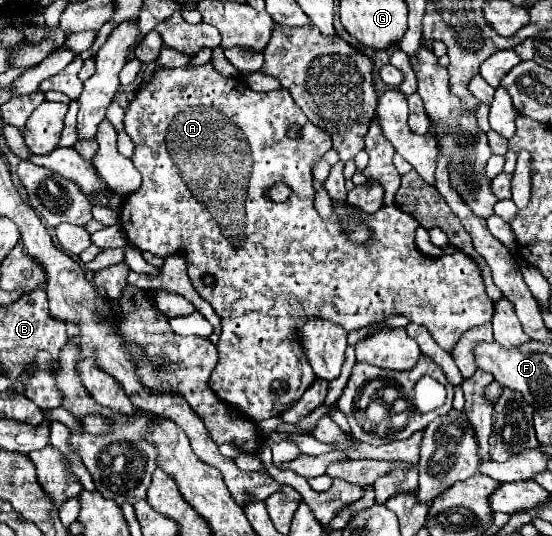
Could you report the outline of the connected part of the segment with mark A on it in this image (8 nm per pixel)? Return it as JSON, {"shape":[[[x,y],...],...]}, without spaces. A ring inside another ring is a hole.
{"shape":[[[207,61],[205,65],[185,65],[185,67],[177,67],[177,69],[161,67],[151,75],[149,83],[143,85],[137,91],[137,95],[133,97],[133,101],[127,105],[127,109],[125,109],[125,131],[135,143],[135,155],[133,155],[131,161],[137,167],[137,171],[143,175],[143,183],[139,187],[139,191],[125,197],[123,207],[121,207],[121,217],[119,217],[121,227],[127,233],[129,243],[133,243],[133,247],[137,247],[141,251],[151,251],[151,253],[155,253],[159,257],[167,257],[167,255],[177,253],[177,251],[183,251],[187,255],[187,273],[189,273],[189,279],[191,279],[193,287],[199,291],[199,295],[205,301],[211,303],[211,307],[215,309],[215,313],[221,317],[221,323],[223,323],[223,331],[221,331],[219,343],[217,343],[219,363],[217,363],[217,367],[213,369],[213,373],[209,377],[211,391],[219,399],[223,399],[223,401],[231,403],[233,407],[237,407],[243,415],[247,415],[255,423],[265,421],[269,417],[275,417],[275,415],[291,409],[301,399],[301,395],[307,391],[307,387],[315,381],[315,373],[313,373],[313,369],[311,369],[311,365],[309,365],[309,361],[307,361],[307,357],[305,357],[305,353],[303,353],[303,349],[301,349],[301,345],[297,341],[297,327],[303,323],[305,317],[323,317],[323,319],[339,323],[347,331],[351,331],[351,329],[359,329],[359,327],[365,327],[369,323],[375,323],[375,321],[381,321],[381,319],[385,319],[385,317],[389,317],[393,313],[403,313],[413,323],[425,325],[429,329],[429,333],[433,335],[433,339],[439,343],[439,347],[443,347],[445,351],[451,351],[453,345],[457,343],[457,339],[461,337],[461,333],[465,333],[469,327],[491,321],[493,301],[485,293],[485,285],[483,285],[477,263],[471,257],[467,257],[463,251],[455,251],[455,253],[443,255],[443,257],[425,257],[423,253],[419,253],[419,249],[415,245],[417,221],[411,215],[397,209],[395,205],[381,207],[373,215],[363,213],[363,211],[357,209],[357,215],[373,231],[373,239],[363,243],[363,245],[357,245],[357,243],[349,241],[345,231],[341,229],[341,219],[351,213],[347,207],[335,205],[333,215],[329,219],[321,219],[317,215],[317,211],[313,209],[315,191],[313,191],[313,185],[311,185],[311,169],[331,149],[331,139],[327,137],[327,133],[323,133],[319,127],[315,127],[307,119],[307,115],[301,113],[301,109],[295,105],[295,101],[291,99],[287,89],[277,89],[277,91],[269,91],[269,93],[251,91],[249,85],[243,79],[239,79],[239,77],[223,77],[213,67],[211,61]],[[291,125],[301,125],[299,139],[289,137],[289,127]],[[279,181],[289,185],[293,189],[293,195],[283,203],[273,203],[273,201],[265,199],[263,193],[265,193],[265,189],[269,189],[271,185],[275,185]],[[207,273],[211,273],[211,277],[215,279],[213,285],[203,285],[201,277],[205,277]]]}

